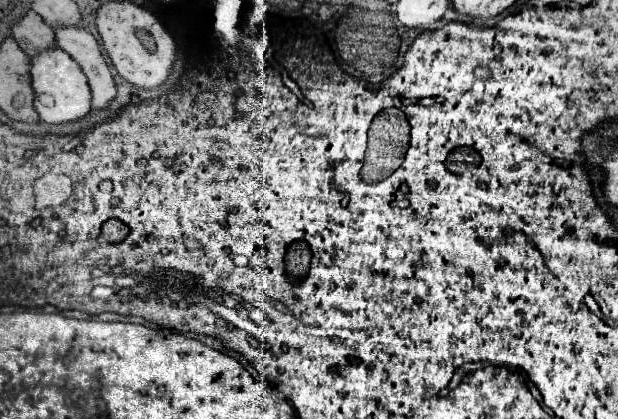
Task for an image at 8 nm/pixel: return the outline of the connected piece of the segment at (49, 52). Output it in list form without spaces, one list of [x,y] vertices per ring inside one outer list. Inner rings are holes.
[[[46,48],[44,52],[38,52],[30,60],[30,76],[32,76],[32,88],[38,98],[34,100],[34,108],[40,120],[50,124],[60,124],[60,122],[78,120],[90,112],[90,88],[86,76],[64,50]]]

